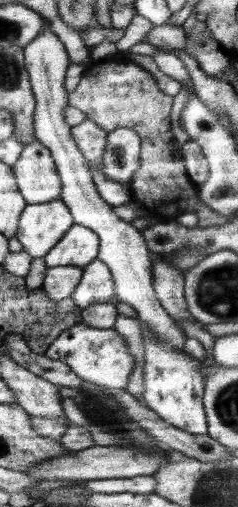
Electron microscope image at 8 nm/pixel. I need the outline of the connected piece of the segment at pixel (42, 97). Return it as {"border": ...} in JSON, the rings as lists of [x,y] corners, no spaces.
{"border":[[[48,26],[23,50],[25,67],[29,71],[29,81],[32,83],[36,101],[33,114],[36,122],[36,140],[50,151],[54,159],[62,185],[60,200],[72,211],[76,224],[90,227],[90,230],[100,236],[99,258],[110,270],[118,299],[134,308],[138,313],[138,319],[154,334],[155,339],[160,339],[176,350],[184,351],[187,336],[176,326],[175,320],[166,312],[161,300],[157,298],[157,292],[154,291],[157,254],[150,251],[150,246],[141,231],[114,213],[114,206],[99,195],[92,180],[88,160],[81,153],[76,139],[72,137],[72,126],[66,121],[64,113],[68,108],[65,81],[71,63],[63,42],[55,35],[51,26]]]}

